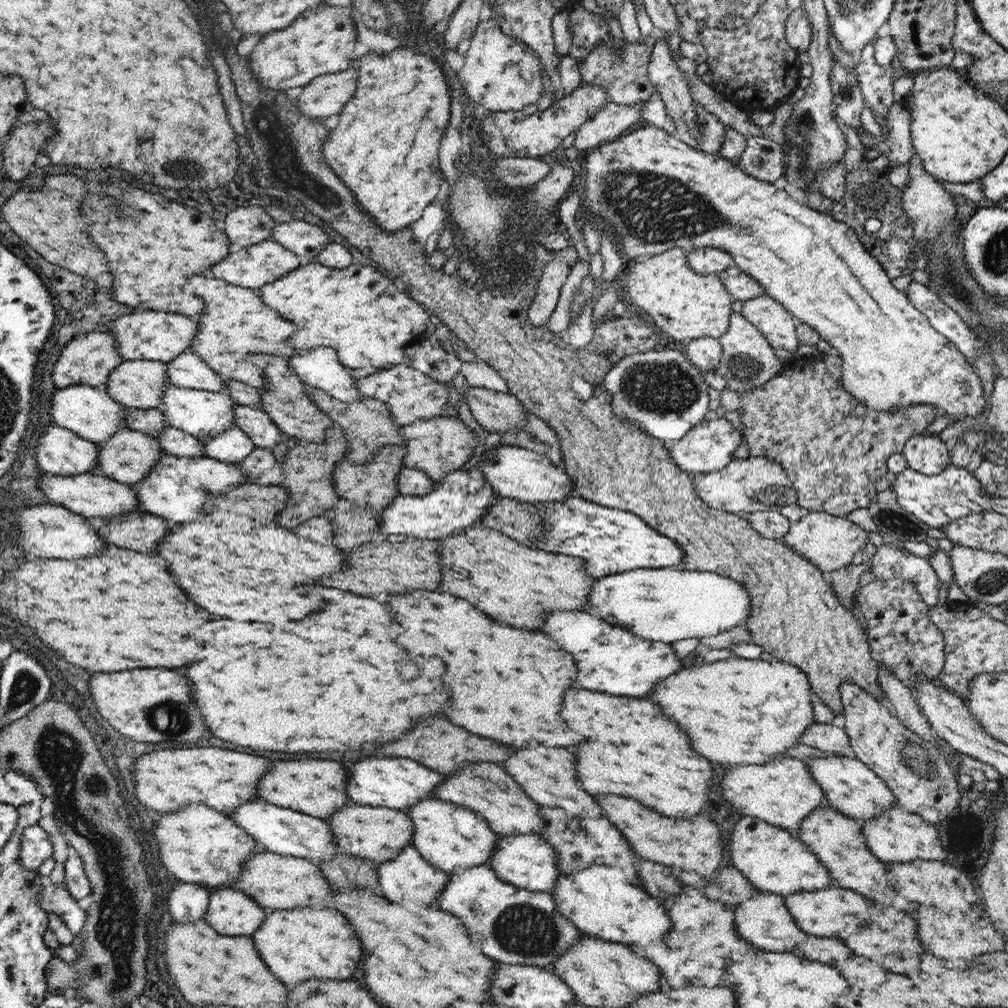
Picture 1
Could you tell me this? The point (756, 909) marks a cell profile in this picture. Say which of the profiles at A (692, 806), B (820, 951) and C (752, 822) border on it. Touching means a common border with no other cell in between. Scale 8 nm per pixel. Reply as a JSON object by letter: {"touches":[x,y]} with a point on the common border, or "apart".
{"A":"apart","B":{"touches":[801,942]},"C":{"touches":[772,892]}}

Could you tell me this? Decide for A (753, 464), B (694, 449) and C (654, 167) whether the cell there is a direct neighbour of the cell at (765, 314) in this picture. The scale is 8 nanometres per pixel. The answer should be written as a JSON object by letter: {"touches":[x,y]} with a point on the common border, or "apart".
{"A":"apart","B":"apart","C":{"touches":[781,304]}}

